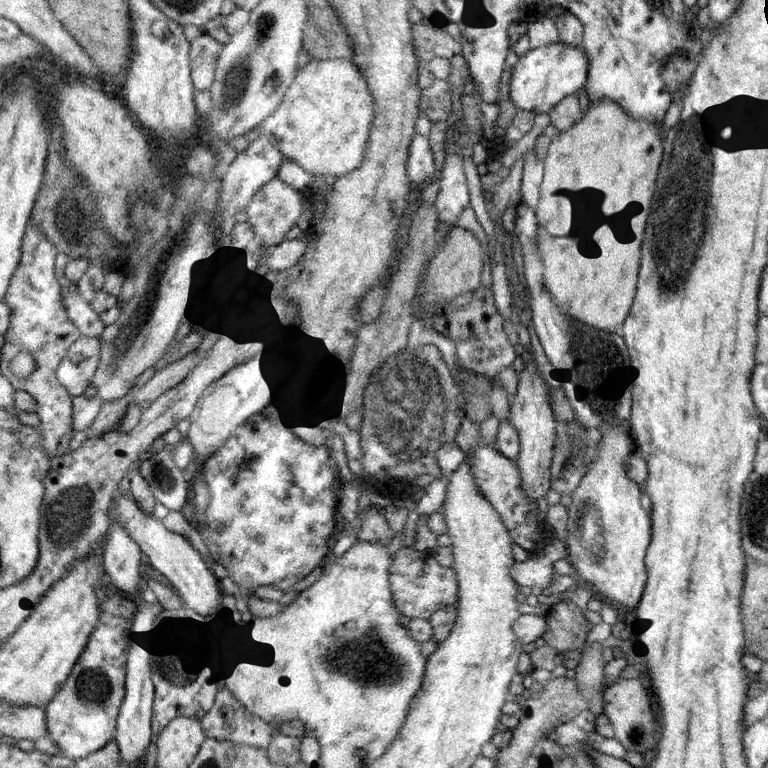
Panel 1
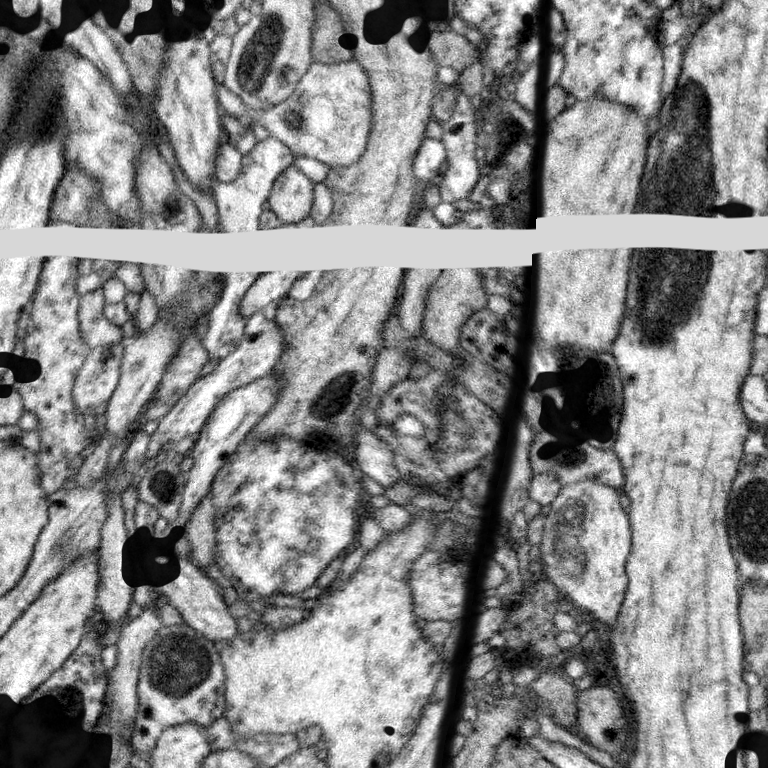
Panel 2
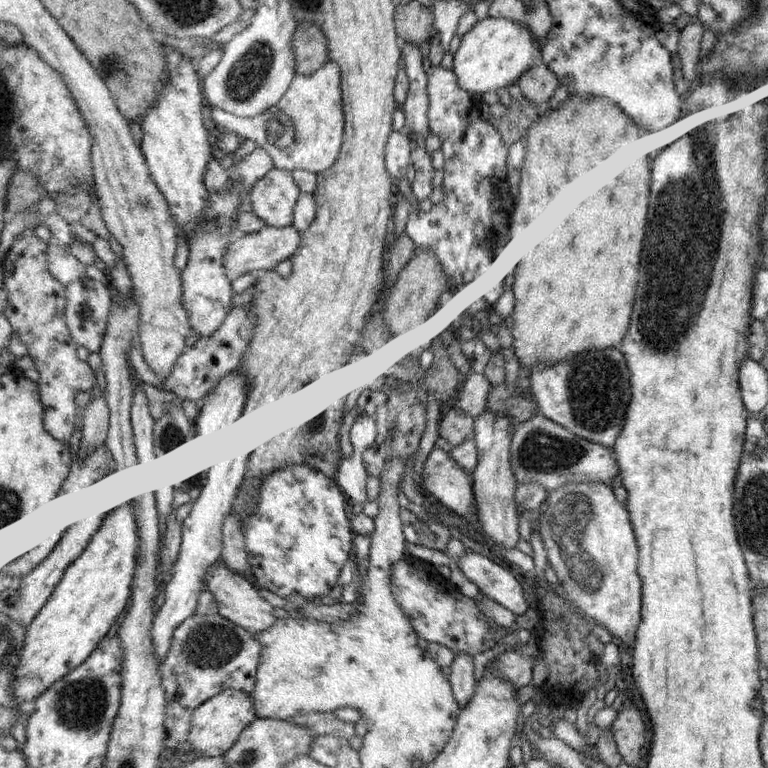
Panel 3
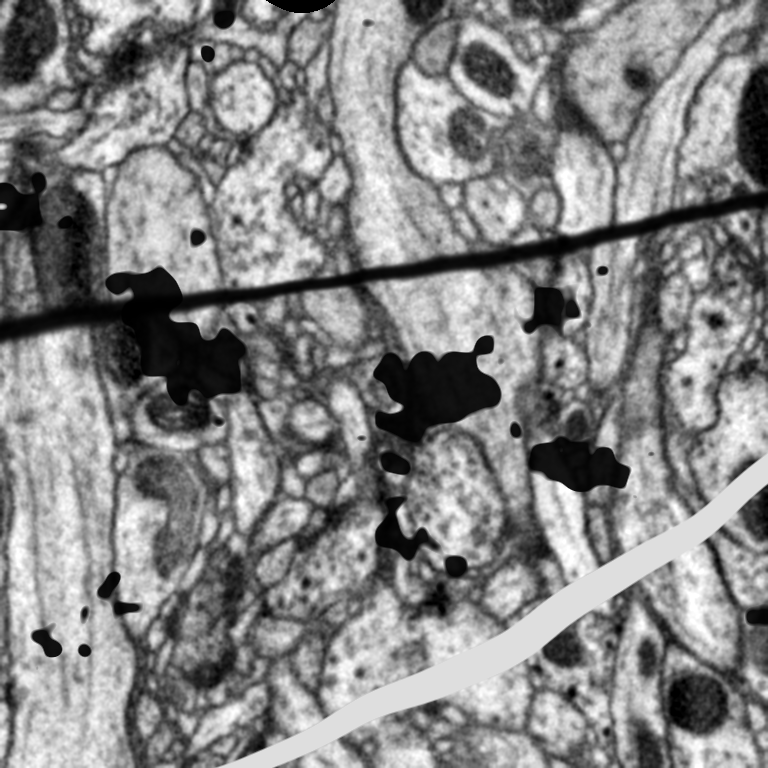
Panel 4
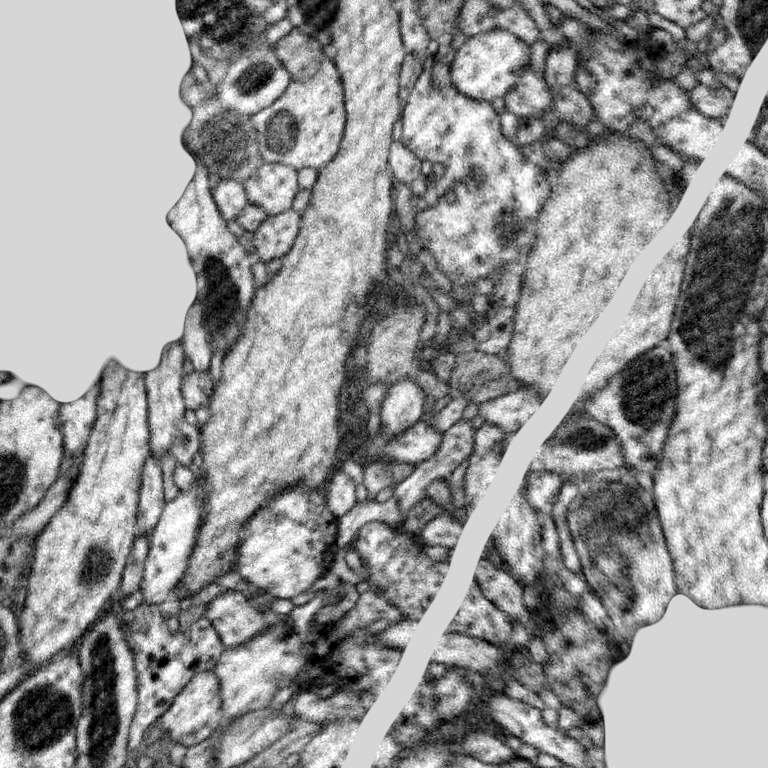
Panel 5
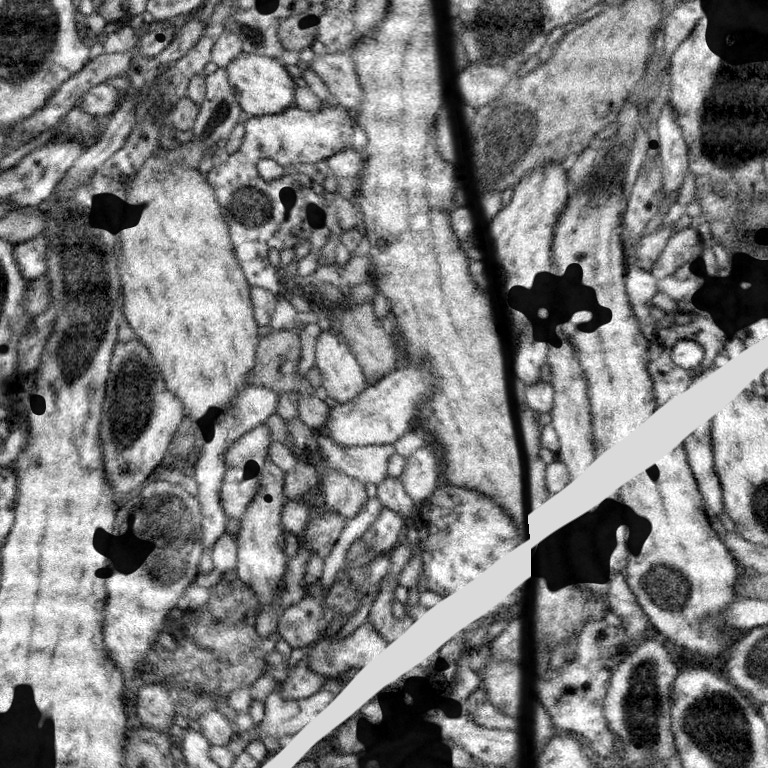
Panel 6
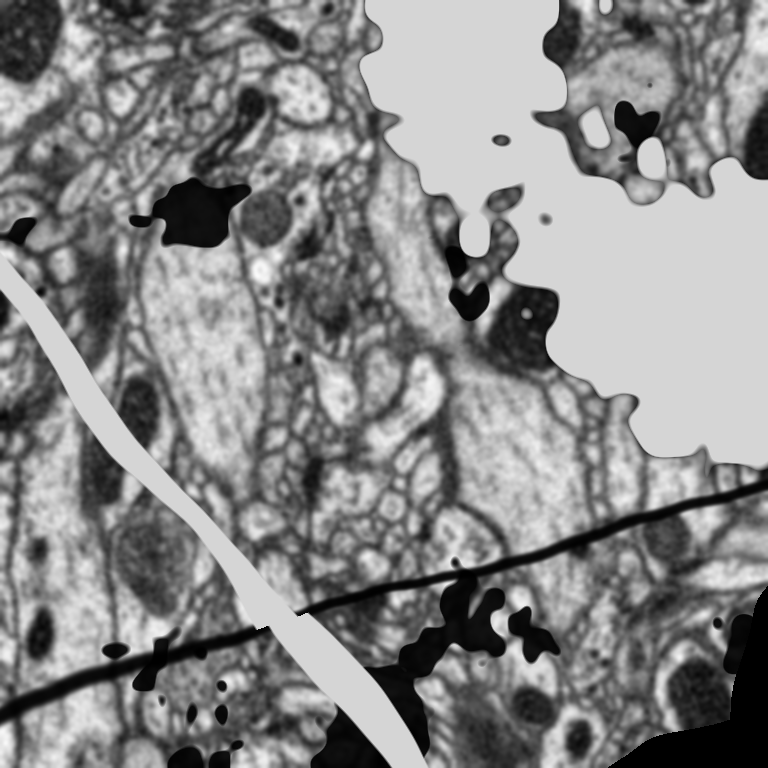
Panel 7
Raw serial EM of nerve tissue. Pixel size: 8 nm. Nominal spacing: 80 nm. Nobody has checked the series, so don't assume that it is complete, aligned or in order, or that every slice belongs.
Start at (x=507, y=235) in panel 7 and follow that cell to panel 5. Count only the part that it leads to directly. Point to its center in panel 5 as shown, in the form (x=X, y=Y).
(x=229, y=197)

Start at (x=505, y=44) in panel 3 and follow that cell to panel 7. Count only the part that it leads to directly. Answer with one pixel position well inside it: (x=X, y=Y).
(x=301, y=95)

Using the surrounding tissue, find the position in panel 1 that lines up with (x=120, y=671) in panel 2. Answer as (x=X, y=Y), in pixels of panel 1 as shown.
(x=139, y=656)

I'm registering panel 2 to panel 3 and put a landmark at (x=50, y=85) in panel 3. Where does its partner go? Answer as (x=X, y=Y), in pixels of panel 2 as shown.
(x=83, y=77)

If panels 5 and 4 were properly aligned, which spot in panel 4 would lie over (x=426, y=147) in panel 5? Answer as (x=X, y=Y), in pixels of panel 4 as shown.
(x=308, y=171)

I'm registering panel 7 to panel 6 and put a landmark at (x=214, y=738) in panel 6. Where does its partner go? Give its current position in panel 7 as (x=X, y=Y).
(x=198, y=732)

